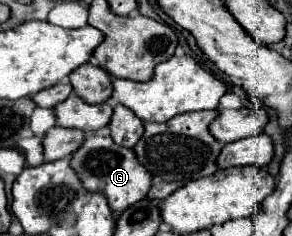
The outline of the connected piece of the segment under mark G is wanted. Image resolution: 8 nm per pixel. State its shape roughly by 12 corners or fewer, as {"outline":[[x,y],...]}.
{"outline":[[111,136],[85,138],[71,166],[115,214],[145,198],[151,174]]}

